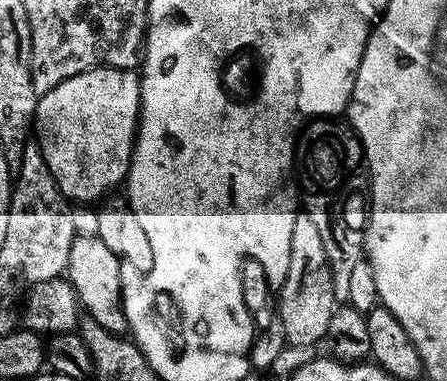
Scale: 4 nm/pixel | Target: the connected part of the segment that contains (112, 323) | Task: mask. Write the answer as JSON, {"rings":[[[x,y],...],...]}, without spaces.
{"rings":[[[95,233],[77,234],[70,245],[68,270],[66,278],[74,285],[76,296],[80,298],[83,314],[89,319],[98,321],[102,329],[123,336],[128,331],[126,313],[122,305],[122,260],[110,251],[109,246],[100,240]]]}

